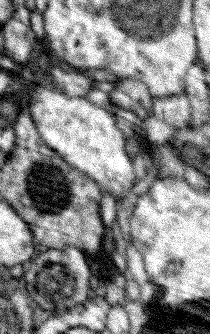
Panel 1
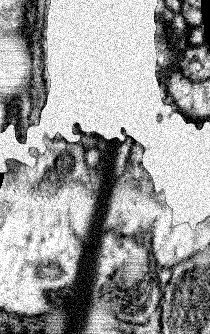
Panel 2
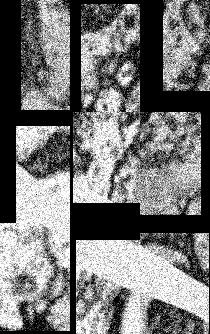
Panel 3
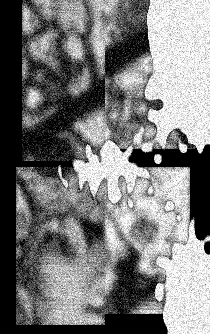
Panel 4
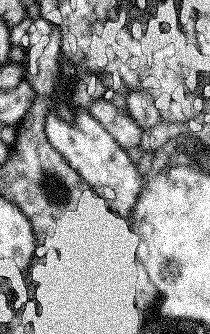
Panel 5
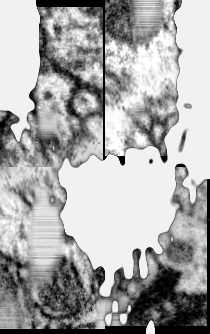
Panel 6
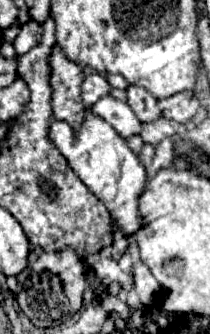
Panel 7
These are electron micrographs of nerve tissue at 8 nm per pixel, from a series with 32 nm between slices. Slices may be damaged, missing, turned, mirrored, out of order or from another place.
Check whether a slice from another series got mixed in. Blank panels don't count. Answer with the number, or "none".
none

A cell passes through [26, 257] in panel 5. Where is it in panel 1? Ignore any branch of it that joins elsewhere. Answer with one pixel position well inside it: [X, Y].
[0, 237]

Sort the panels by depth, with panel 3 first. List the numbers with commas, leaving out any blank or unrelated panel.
3, 2, 6, 7, 5, 4, 1

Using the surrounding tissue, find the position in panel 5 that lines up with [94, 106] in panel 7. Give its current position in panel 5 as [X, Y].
[90, 109]

